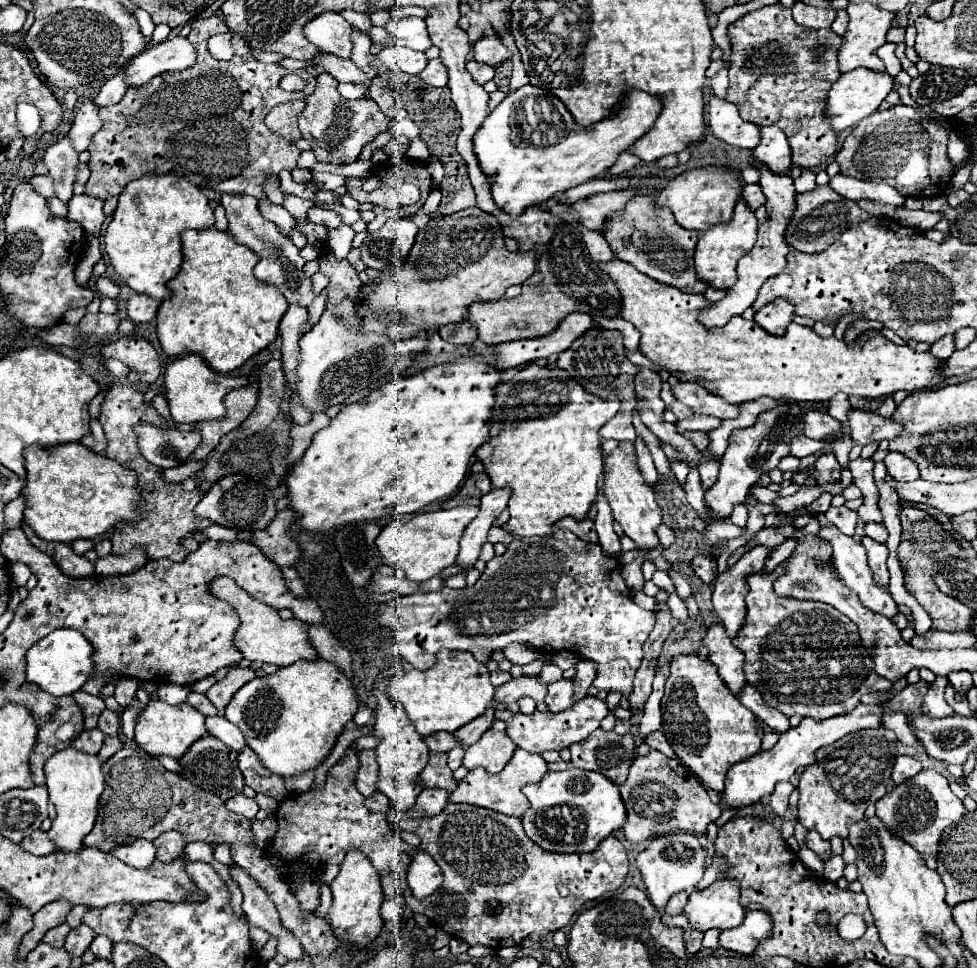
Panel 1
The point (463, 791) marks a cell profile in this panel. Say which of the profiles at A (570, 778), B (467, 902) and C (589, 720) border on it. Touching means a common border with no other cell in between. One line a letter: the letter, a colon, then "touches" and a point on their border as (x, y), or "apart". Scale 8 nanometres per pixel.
A: touches (525, 795)
B: touches (485, 808)
C: touches (528, 750)

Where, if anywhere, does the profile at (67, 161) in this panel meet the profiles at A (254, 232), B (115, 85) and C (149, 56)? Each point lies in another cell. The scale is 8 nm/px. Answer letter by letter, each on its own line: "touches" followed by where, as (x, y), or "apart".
A: apart
B: apart
C: apart

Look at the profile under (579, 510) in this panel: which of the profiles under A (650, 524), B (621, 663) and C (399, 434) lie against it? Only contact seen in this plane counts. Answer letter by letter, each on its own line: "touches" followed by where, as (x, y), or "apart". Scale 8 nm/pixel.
A: touches (602, 471)
B: touches (537, 536)
C: touches (488, 433)

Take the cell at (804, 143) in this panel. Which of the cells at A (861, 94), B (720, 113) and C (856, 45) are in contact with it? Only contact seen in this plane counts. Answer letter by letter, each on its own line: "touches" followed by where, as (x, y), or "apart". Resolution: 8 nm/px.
A: touches (824, 107)
B: touches (739, 113)
C: touches (837, 57)

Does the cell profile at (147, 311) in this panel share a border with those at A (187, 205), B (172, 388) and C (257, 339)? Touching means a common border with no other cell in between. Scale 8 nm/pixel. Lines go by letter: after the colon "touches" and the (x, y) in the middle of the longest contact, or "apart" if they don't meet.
A: touches (148, 295)
B: apart
C: touches (156, 312)

